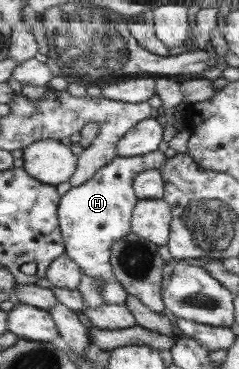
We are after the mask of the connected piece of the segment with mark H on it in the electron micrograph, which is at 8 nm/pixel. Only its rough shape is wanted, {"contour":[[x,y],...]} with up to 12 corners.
{"contour":[[113,157],[61,195],[65,255],[124,304],[109,247],[130,230],[132,182],[166,161]]}

